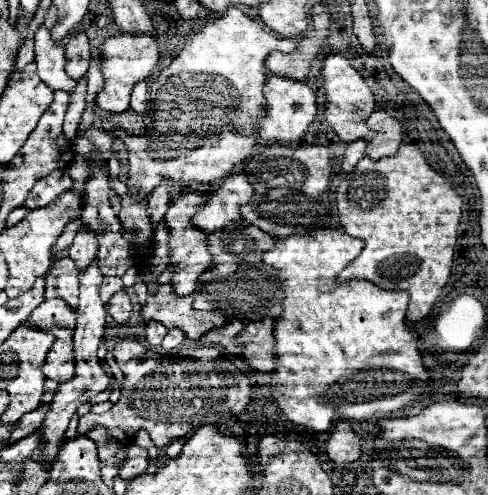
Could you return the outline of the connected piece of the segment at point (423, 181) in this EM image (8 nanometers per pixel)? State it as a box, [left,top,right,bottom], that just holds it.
[335,143,463,321]

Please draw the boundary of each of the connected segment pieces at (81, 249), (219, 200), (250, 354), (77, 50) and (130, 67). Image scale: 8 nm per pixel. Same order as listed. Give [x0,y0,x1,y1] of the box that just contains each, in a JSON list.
[[67,225,99,271],[193,173,255,233],[239,317,275,371],[65,33,91,81],[97,33,159,113]]

